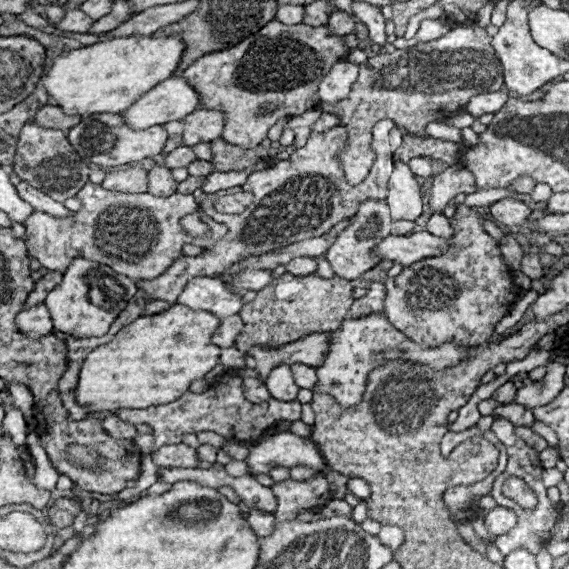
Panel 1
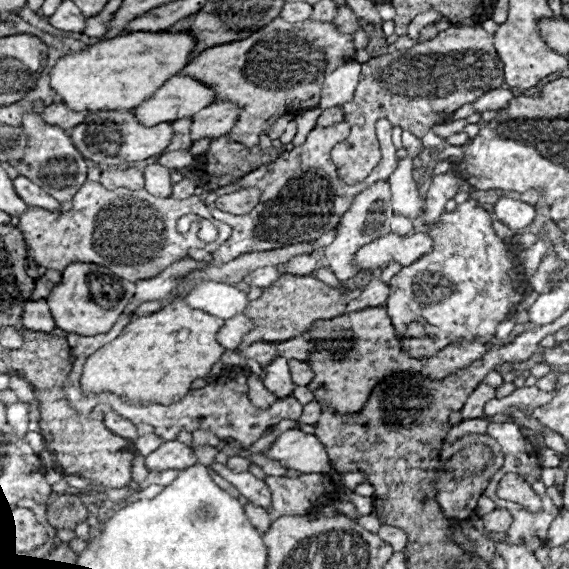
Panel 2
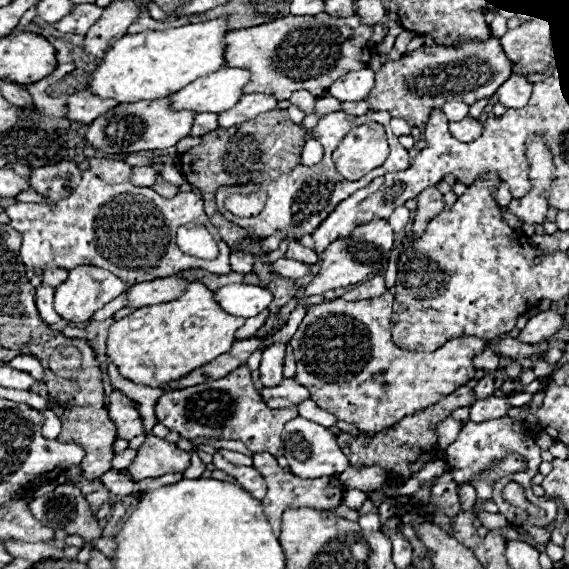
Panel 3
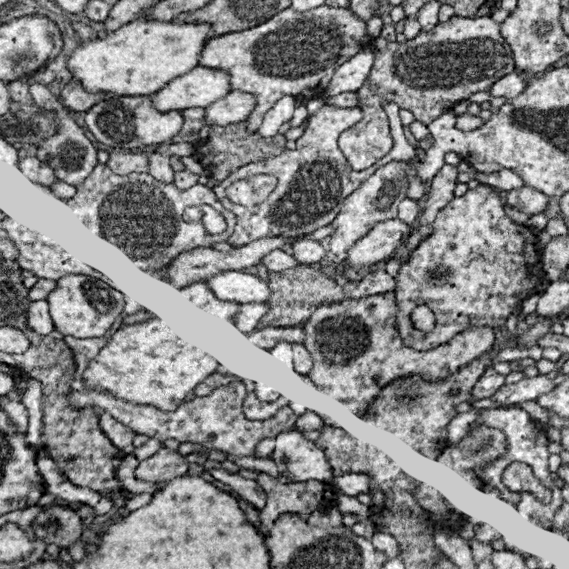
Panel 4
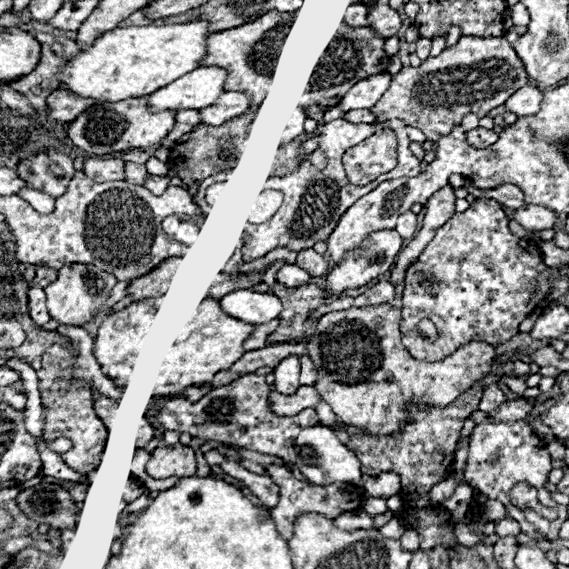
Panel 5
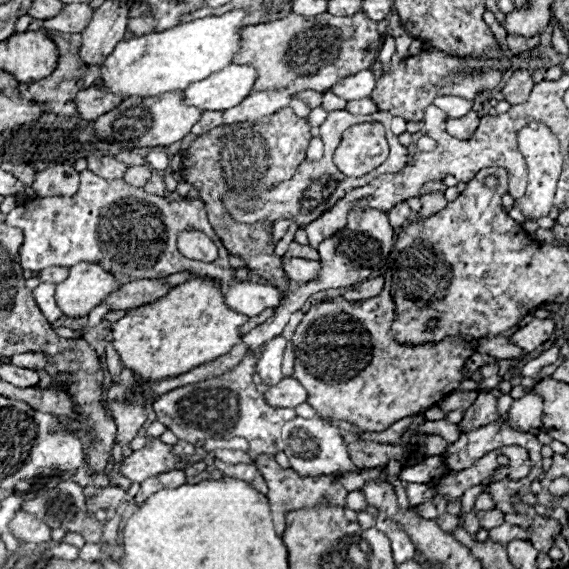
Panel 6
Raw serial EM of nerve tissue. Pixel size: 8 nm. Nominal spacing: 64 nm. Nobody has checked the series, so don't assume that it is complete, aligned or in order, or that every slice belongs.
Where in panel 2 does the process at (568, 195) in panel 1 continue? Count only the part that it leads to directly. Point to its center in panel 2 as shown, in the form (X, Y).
(561, 208)

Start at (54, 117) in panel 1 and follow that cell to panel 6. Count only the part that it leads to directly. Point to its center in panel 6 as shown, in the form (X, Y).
(92, 103)

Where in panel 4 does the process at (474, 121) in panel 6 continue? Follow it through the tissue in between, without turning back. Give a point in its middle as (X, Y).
(465, 123)

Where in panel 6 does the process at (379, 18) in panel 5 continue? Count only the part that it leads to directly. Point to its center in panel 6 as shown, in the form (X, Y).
(376, 8)

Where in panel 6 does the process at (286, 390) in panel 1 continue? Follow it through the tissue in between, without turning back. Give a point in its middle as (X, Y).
(270, 367)

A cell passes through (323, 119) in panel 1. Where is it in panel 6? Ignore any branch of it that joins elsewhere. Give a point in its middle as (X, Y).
(358, 108)

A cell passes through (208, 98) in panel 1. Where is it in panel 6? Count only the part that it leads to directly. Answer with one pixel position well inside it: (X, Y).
(300, 53)

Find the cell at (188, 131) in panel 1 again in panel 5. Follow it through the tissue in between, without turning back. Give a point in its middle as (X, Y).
(229, 105)

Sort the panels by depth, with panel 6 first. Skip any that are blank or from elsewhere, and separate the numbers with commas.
6, 3, 5, 4, 2, 1

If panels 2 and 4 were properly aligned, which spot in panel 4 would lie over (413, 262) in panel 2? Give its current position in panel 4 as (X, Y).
(421, 250)

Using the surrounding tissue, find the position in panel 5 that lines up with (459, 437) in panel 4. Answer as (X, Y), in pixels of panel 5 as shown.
(465, 452)

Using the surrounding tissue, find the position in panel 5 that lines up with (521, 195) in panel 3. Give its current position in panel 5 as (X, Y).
(533, 200)

